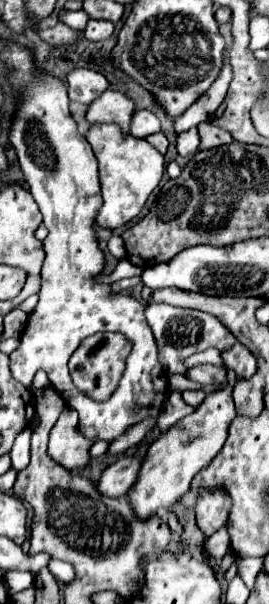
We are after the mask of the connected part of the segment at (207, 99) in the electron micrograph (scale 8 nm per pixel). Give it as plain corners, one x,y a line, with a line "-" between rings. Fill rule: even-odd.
228,48
224,50
224,66
218,74
218,78
214,80
214,84
182,114
174,120
174,130
186,132
190,128
196,128
200,122
206,122
214,116
218,106
222,104
224,96
228,91
228,84
232,80
232,68
230,68
230,60
228,60

